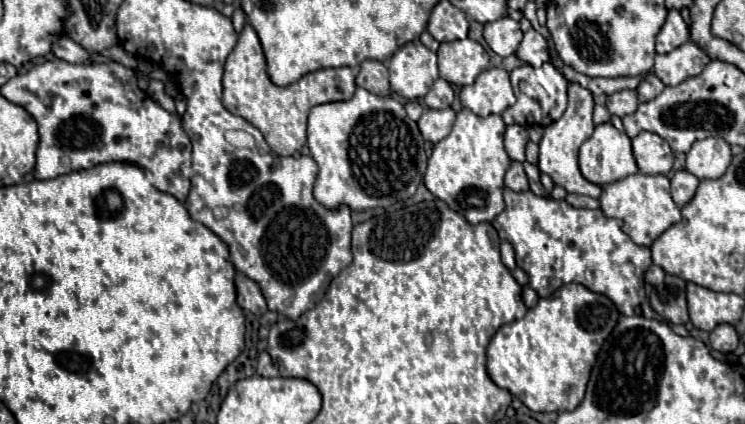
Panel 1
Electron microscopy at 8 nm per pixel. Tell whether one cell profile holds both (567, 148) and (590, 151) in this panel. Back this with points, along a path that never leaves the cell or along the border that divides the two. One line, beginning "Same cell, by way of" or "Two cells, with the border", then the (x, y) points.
Two cells, with the border (596, 125), (593, 134), (578, 150), (578, 164), (581, 175), (587, 181), (601, 187)

